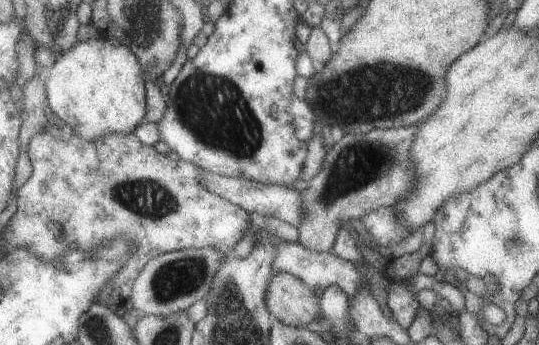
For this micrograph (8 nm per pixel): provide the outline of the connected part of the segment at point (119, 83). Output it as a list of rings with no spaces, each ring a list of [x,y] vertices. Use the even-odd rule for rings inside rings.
[[[101,34],[99,39],[80,41],[73,49],[56,57],[52,68],[43,72],[45,77],[46,105],[67,124],[67,130],[76,138],[93,141],[106,135],[130,135],[146,118],[146,80],[139,56],[127,44],[112,44]]]

